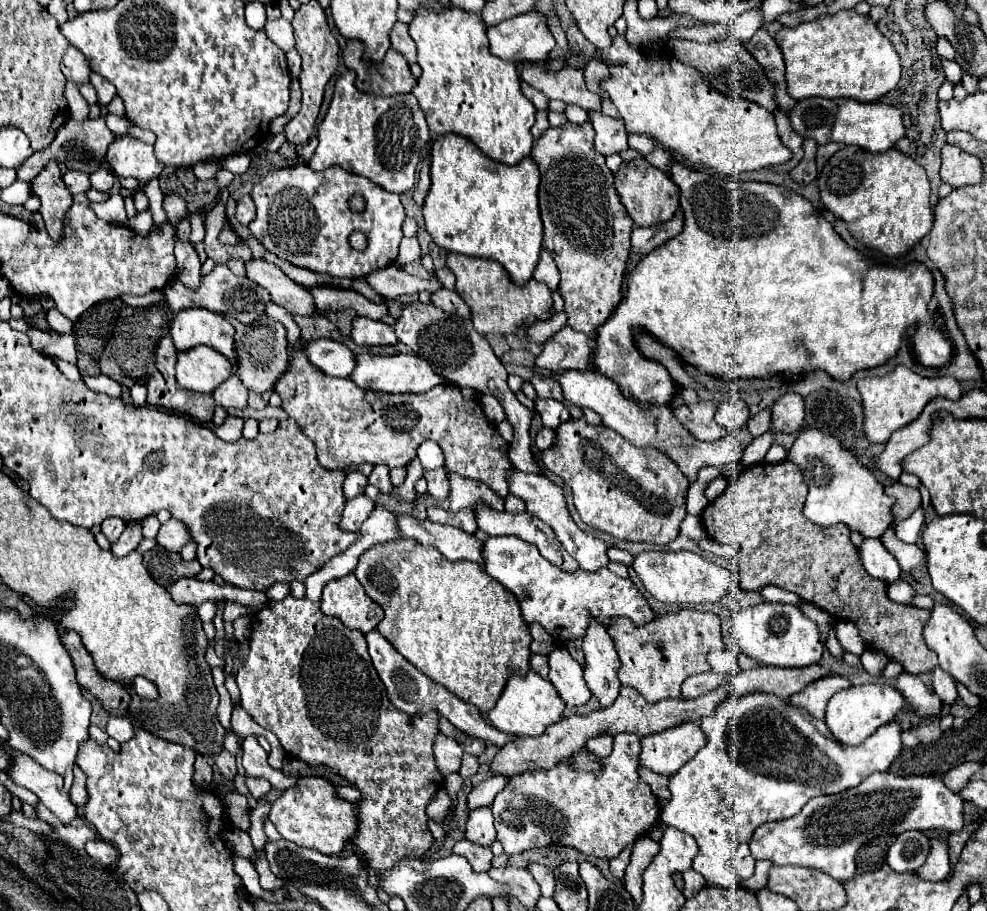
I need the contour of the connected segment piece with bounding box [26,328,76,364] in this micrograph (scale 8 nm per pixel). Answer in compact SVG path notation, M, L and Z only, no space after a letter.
M30 328L28 332L30 344L46 354L46 356L58 356L70 364L76 364L76 348L74 348L74 336L70 334L50 334L50 332L42 332L42 330L34 330Z

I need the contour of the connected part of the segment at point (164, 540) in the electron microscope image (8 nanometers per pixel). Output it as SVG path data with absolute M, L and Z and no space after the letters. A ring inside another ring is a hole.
M168 520L166 524L160 526L156 534L156 542L166 550L178 552L186 542L190 542L190 536L186 536L186 528L182 528L178 520Z

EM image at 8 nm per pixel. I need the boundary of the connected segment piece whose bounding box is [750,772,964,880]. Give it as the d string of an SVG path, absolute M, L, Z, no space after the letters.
M890 772L884 774L874 774L866 778L860 786L850 788L842 794L834 796L816 796L812 798L796 816L778 820L778 822L768 822L760 828L756 828L752 840L750 840L750 852L756 860L770 860L780 866L810 866L818 868L826 874L830 874L836 880L846 880L856 872L856 852L858 848L880 836L880 834L902 834L906 830L936 830L942 828L946 832L956 832L964 826L964 800L954 794L950 788L940 778L934 776L896 776Z

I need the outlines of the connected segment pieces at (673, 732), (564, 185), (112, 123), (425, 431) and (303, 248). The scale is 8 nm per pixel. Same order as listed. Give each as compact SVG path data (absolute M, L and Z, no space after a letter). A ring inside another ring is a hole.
M684 722L641 738L640 764L662 776L678 772L702 746L706 736L698 722Z
M570 124L558 128L548 128L534 144L532 158L540 170L540 214L544 222L542 246L554 258L560 272L560 294L566 300L568 324L584 334L594 334L594 330L610 318L610 312L620 304L620 288L624 280L624 268L630 256L630 232L632 220L622 208L618 194L614 192L614 174L606 168L604 156L594 152L592 146L594 130L590 124Z
M106 114L106 124L118 136L124 136L126 130L132 126L124 116L114 116L114 114Z
M302 348L296 350L294 360L290 362L290 372L286 372L278 384L276 392L282 398L282 408L290 418L294 418L302 432L314 442L318 462L326 470L340 470L354 464L384 464L388 468L408 466L416 458L416 450L424 440L434 440L444 452L444 468L450 472L458 472L464 478L480 480L490 486L498 496L508 496L508 476L512 472L512 462L508 458L508 444L502 440L494 424L488 424L488 418L478 400L464 398L458 386L438 386L424 394L376 394L358 390L352 380L344 378L328 378L318 372L312 364L306 364L306 356L302 356ZM386 398L390 398L390 408L386 408Z
M308 164L272 170L252 188L250 196L256 204L256 218L248 226L252 236L268 252L294 266L334 278L358 280L390 266L398 258L402 222L406 218L400 196L378 188L358 174L344 172L338 164L322 172L314 172ZM352 194L364 196L366 210L362 214L348 208ZM354 230L362 230L368 236L368 248L364 252L348 244L348 236Z

